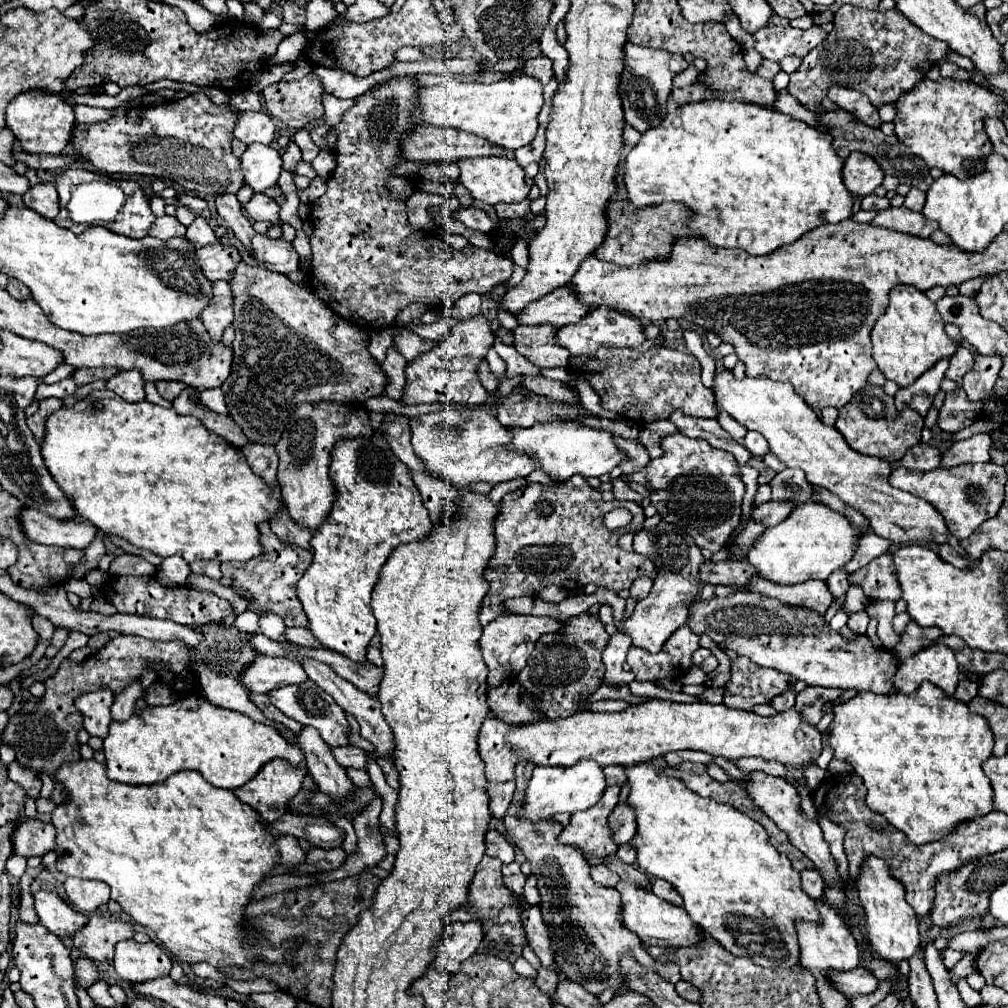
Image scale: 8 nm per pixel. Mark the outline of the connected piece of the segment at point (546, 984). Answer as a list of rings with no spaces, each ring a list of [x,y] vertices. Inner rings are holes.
[[[540,967],[538,971],[538,977],[536,977],[536,985],[540,991],[552,995],[556,991],[556,985],[558,985],[558,973],[554,973],[552,969],[546,969],[546,967]]]

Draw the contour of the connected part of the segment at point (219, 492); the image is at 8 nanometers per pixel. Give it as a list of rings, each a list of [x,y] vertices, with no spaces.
[[[108,389],[94,391],[86,399],[78,401],[74,407],[70,407],[70,409],[62,407],[60,411],[50,415],[50,419],[46,421],[46,437],[44,437],[44,443],[42,443],[42,457],[44,457],[48,471],[52,473],[54,481],[68,495],[68,499],[74,503],[74,509],[78,511],[78,515],[90,519],[104,533],[118,535],[118,537],[126,539],[128,543],[142,547],[142,549],[148,549],[148,551],[152,551],[160,557],[180,555],[186,563],[194,563],[198,559],[214,559],[218,563],[222,563],[222,561],[250,561],[254,557],[260,557],[262,545],[260,545],[258,525],[262,521],[274,519],[286,507],[284,501],[282,501],[280,485],[278,483],[266,485],[262,477],[252,473],[252,469],[246,463],[244,453],[238,447],[228,443],[224,437],[210,433],[196,417],[178,415],[172,407],[160,407],[160,405],[154,405],[154,403],[148,403],[148,401],[128,403],[122,397],[118,397],[116,393],[110,393]]]

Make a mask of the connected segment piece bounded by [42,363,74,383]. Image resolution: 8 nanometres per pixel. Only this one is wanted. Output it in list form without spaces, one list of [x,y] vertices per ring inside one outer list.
[[[60,365],[58,369],[56,369],[56,373],[54,375],[48,375],[46,379],[42,379],[44,383],[58,383],[58,381],[62,381],[62,379],[66,379],[66,377],[70,377],[74,373],[74,369],[70,367],[70,365]]]

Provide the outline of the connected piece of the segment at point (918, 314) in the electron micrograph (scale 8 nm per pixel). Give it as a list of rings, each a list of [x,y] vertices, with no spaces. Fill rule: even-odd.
[[[896,285],[892,289],[890,305],[872,329],[872,357],[886,379],[894,381],[898,387],[908,387],[940,359],[954,357],[958,347],[960,343],[946,335],[936,305],[922,291],[910,289],[908,285]]]

